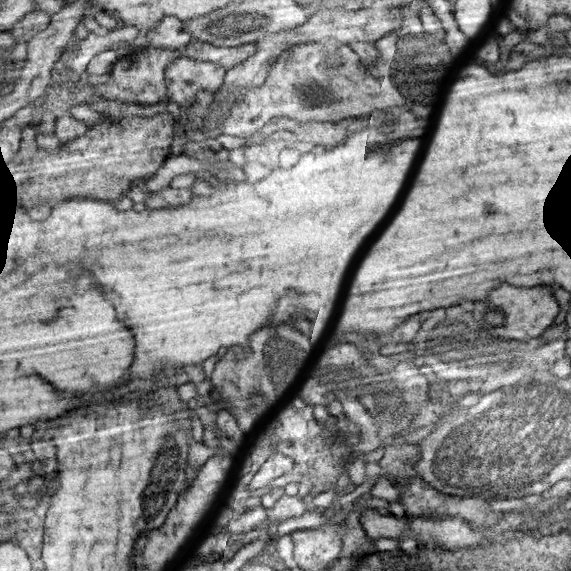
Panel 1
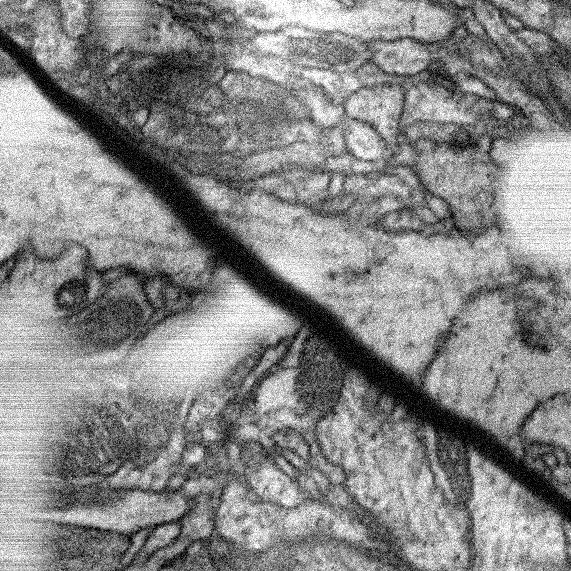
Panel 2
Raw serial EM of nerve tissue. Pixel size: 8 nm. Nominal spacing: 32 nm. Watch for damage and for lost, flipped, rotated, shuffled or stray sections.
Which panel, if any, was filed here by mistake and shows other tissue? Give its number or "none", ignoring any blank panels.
none

